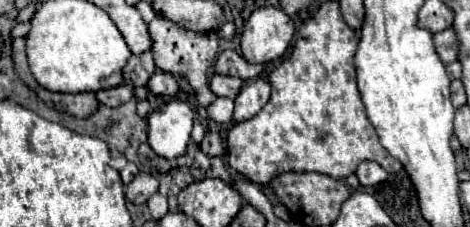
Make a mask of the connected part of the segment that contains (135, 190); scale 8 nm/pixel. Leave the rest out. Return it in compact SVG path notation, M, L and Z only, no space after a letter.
M138 173L130 185L126 185L126 199L134 205L146 203L158 191L158 181L148 173Z

